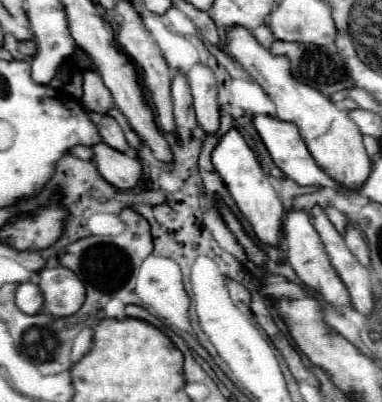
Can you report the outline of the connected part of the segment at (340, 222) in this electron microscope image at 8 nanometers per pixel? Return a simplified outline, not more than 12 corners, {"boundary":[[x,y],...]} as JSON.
{"boundary":[[326,207],[330,223],[344,233],[346,215],[334,207]]}

